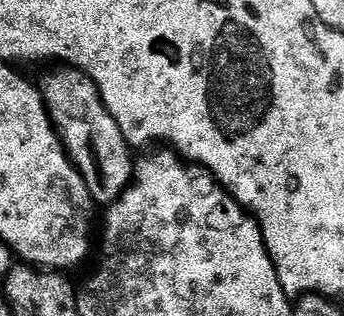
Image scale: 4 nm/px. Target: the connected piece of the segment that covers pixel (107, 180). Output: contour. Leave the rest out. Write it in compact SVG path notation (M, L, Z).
M59 66L56 72L51 72L41 84L42 99L47 104L47 113L51 116L51 122L55 131L59 133L59 140L63 149L75 164L75 169L85 178L85 186L89 186L89 194L93 197L96 205L110 206L116 204L123 197L123 192L131 185L135 175L136 161L131 160L133 149L128 144L125 134L121 134L121 126L109 114L109 110L103 105L103 99L99 97L99 91L95 83L70 66Z

